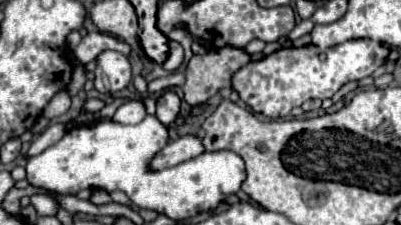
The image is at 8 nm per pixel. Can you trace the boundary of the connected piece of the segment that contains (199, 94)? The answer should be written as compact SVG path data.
M229 46L205 56L193 56L185 72L185 102L191 106L201 104L213 98L221 88L229 88L233 74L249 60L251 56L247 52Z

